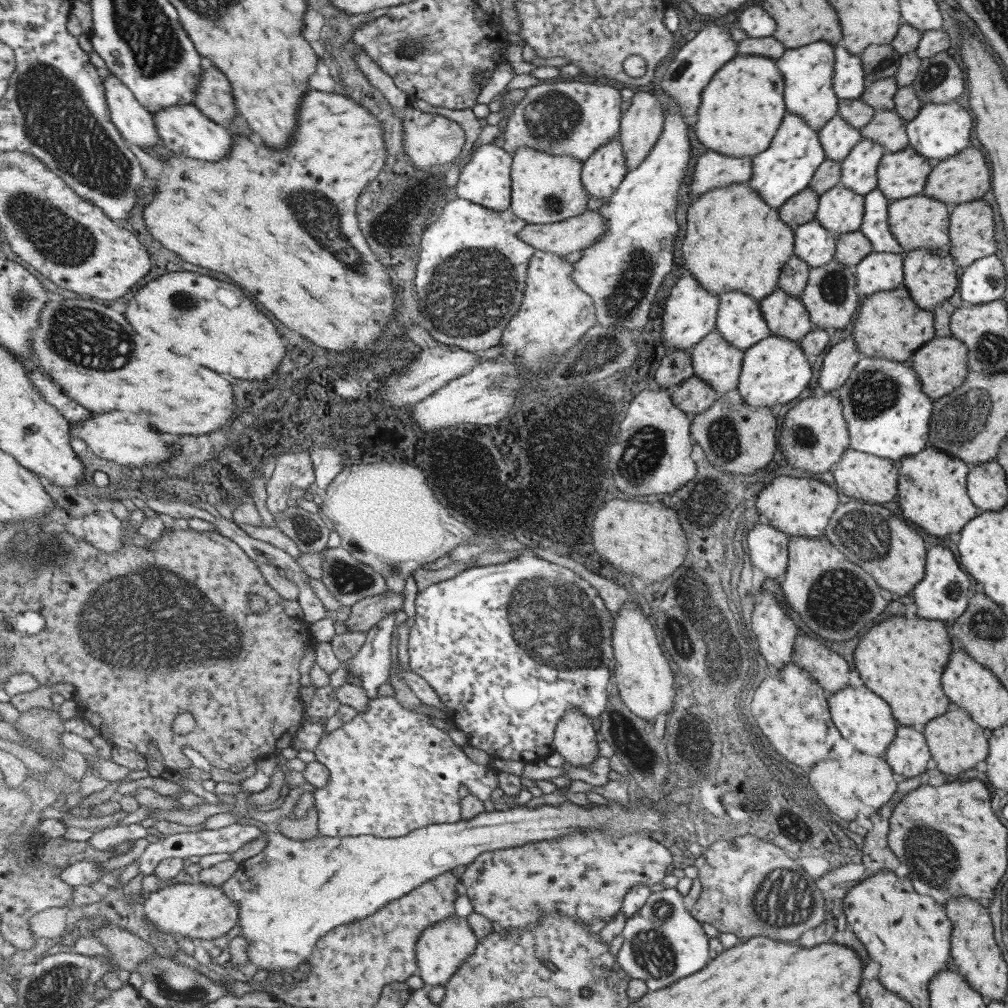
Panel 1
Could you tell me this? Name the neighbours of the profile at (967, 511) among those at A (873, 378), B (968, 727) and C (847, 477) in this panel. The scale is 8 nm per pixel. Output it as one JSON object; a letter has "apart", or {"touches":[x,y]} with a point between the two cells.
{"A":{"touches":[912,454]},"B":"apart","C":{"touches":[897,479]}}

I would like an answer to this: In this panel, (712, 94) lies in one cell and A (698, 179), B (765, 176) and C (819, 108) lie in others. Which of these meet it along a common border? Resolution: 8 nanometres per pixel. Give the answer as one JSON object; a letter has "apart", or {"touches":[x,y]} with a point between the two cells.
{"A":{"touches":[726,154]},"B":{"touches":[772,136]},"C":{"touches":[782,85]}}

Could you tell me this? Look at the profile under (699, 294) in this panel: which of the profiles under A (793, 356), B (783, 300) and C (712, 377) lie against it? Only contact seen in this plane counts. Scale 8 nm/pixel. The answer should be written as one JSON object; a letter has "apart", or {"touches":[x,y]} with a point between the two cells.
{"A":"apart","B":"apart","C":{"touches":[702,339]}}

